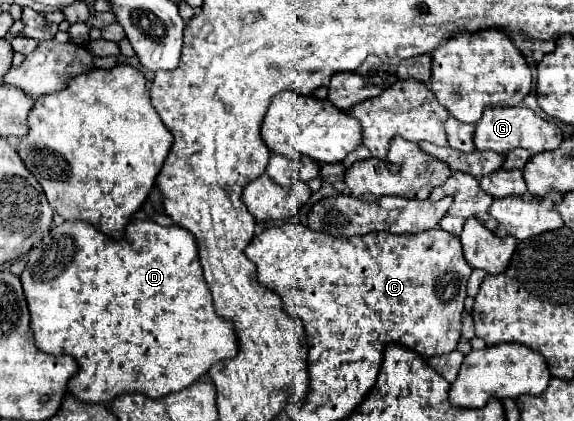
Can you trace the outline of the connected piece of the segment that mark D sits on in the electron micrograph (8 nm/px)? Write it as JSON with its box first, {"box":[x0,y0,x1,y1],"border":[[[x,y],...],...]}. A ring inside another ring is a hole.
{"box":[21,220,239,404],"border":[[[135,220],[125,228],[125,236],[121,240],[111,240],[109,236],[105,236],[101,230],[97,230],[93,224],[87,224],[87,222],[65,222],[63,226],[53,226],[43,236],[41,244],[35,246],[29,252],[27,266],[21,274],[21,284],[23,284],[23,290],[25,290],[27,304],[29,304],[31,330],[35,334],[37,348],[41,352],[47,352],[47,354],[53,354],[53,356],[69,354],[77,360],[79,372],[77,372],[75,378],[69,380],[69,390],[81,402],[107,404],[107,402],[111,402],[113,398],[117,398],[125,392],[143,392],[151,398],[161,398],[169,392],[179,392],[179,390],[191,386],[203,374],[207,374],[207,370],[215,362],[235,358],[237,350],[239,350],[239,342],[237,342],[237,334],[233,330],[233,322],[221,318],[215,312],[215,306],[211,302],[211,292],[209,292],[207,282],[203,280],[203,270],[201,270],[201,264],[199,264],[197,242],[195,242],[193,234],[185,228],[181,228],[181,226],[159,226],[157,222]]]}

